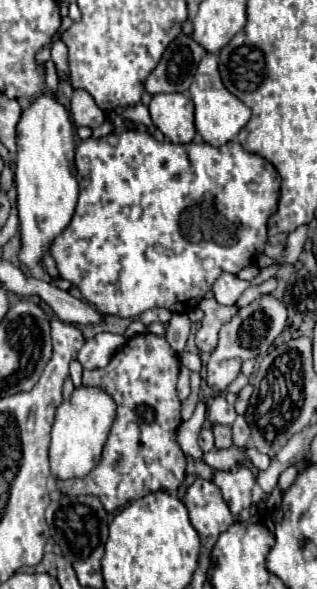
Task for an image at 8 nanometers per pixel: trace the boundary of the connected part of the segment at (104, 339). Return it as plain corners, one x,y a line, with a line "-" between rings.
98,333
96,337
88,339
82,349
78,351
78,361
82,363
84,369
100,369
106,367
110,357
124,345
124,337
122,335
114,335
114,333

